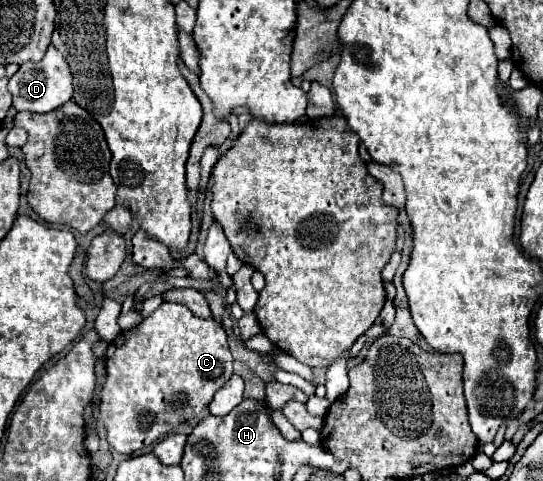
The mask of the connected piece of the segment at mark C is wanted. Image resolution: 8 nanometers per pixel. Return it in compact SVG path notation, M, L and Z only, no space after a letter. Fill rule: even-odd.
M162 303L134 329L122 331L106 351L106 381L100 391L100 415L106 425L108 445L118 453L146 449L168 435L180 423L198 415L214 393L232 377L232 353L224 327L214 319L196 317L182 303Z

